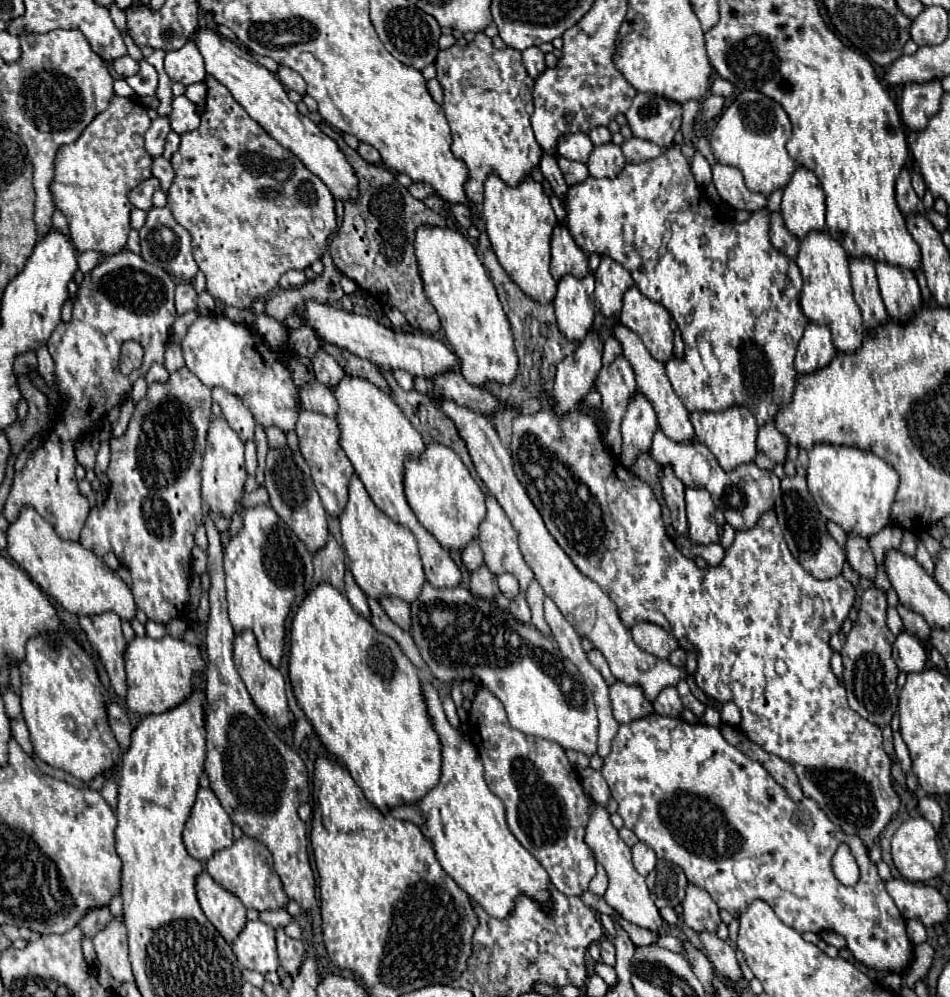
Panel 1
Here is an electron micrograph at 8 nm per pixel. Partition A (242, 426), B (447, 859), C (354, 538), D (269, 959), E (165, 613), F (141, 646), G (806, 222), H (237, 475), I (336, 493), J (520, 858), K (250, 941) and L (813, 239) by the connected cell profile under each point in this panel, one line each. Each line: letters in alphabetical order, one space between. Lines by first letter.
A
B J
C
D K
E
F
G
H
I
L

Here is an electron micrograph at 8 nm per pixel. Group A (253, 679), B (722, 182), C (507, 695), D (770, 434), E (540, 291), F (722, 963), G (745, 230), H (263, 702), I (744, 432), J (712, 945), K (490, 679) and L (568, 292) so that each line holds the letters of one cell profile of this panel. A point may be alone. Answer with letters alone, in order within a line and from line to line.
A H
B
C K
D
E
F J
G
I
L

